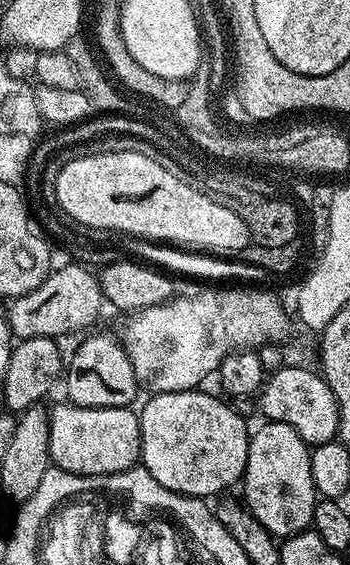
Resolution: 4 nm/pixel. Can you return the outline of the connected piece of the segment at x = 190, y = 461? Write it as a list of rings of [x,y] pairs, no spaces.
[[[199,388],[187,389],[186,391],[174,391],[173,393],[152,393],[149,401],[145,403],[144,410],[139,410],[140,418],[140,461],[143,468],[150,471],[150,475],[154,475],[154,479],[158,479],[158,483],[162,483],[162,487],[166,487],[175,493],[181,493],[187,497],[198,497],[201,499],[212,499],[215,493],[220,493],[223,489],[228,489],[232,484],[239,482],[244,476],[244,468],[246,467],[246,459],[248,458],[248,443],[250,440],[249,422],[239,417],[233,411],[231,404],[227,400],[219,401],[216,397],[211,397],[208,393],[200,393]]]

